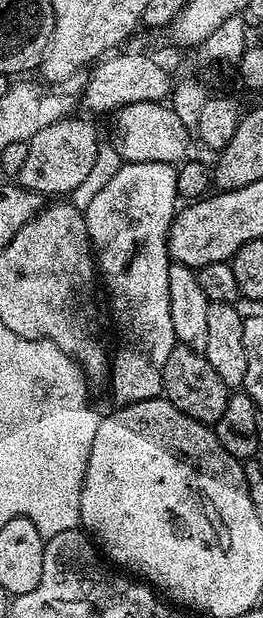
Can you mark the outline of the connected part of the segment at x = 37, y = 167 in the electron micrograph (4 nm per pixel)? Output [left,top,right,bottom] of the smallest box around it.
[16,116,100,198]

